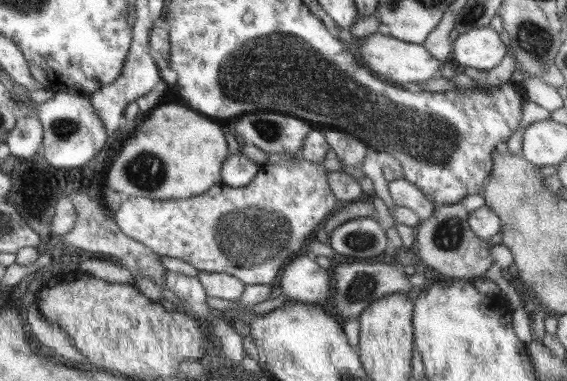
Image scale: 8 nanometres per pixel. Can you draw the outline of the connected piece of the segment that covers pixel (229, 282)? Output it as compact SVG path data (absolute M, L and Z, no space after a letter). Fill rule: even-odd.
M198 270L197 279L203 284L209 297L237 302L245 289L245 283L226 273L211 273Z

